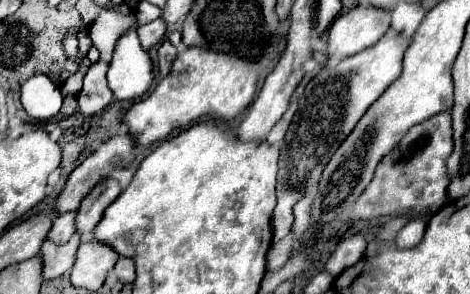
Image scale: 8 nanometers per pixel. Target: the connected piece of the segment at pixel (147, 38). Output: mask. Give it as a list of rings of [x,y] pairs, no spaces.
[[[159,17],[159,19],[155,19],[155,21],[147,23],[147,25],[141,25],[137,33],[139,33],[141,45],[143,45],[145,49],[151,49],[153,45],[157,45],[157,43],[163,41],[165,31],[167,31],[167,23]]]

